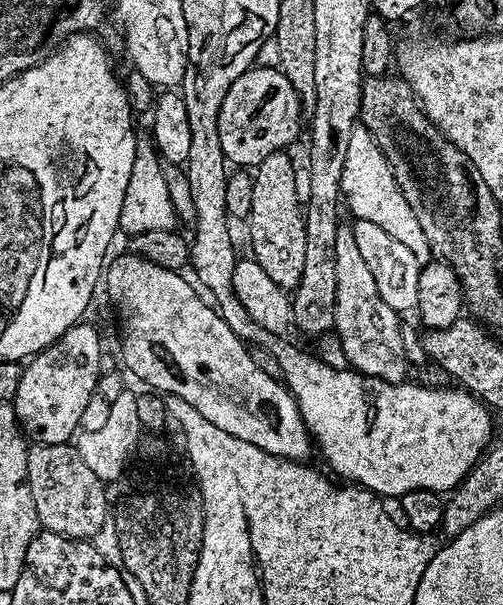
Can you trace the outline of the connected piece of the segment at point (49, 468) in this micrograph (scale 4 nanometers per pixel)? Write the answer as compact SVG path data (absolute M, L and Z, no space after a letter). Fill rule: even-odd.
M31 444L26 451L28 471L26 482L36 503L38 524L45 532L71 537L77 541L90 541L104 527L111 516L112 505L106 502L107 486L80 459L80 451L73 444Z

